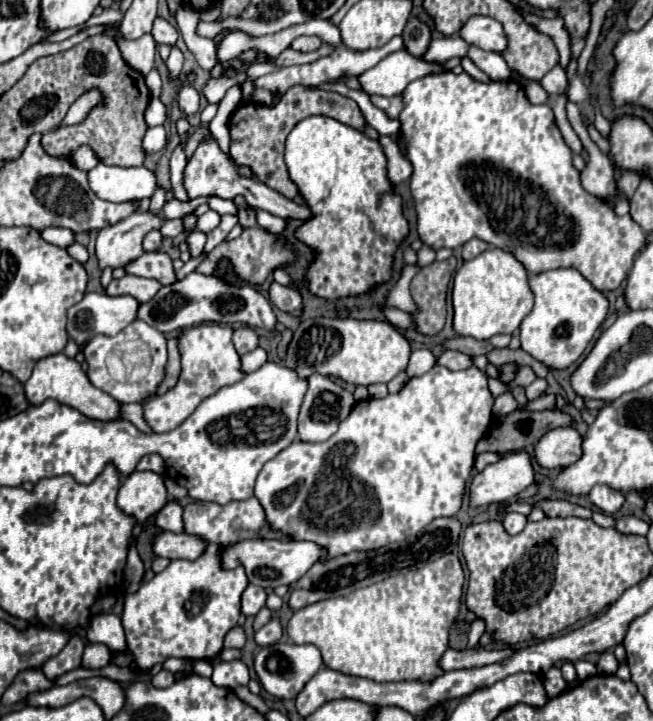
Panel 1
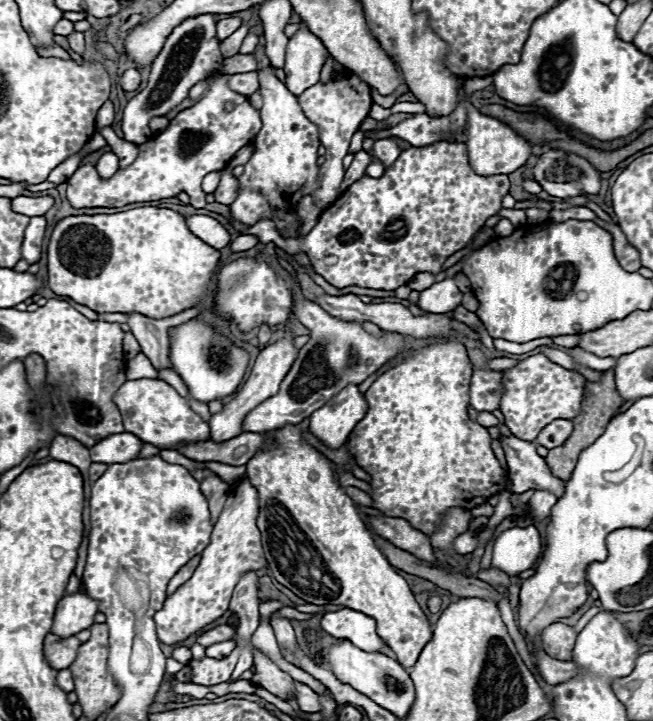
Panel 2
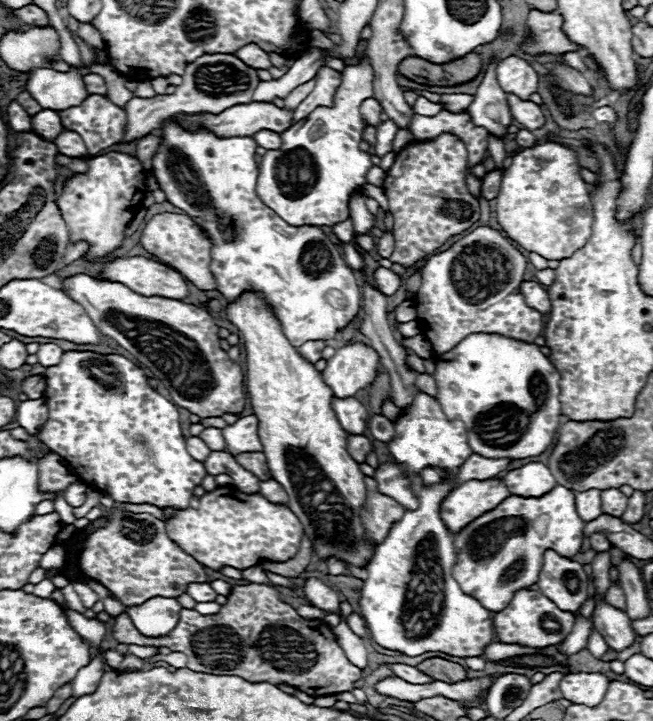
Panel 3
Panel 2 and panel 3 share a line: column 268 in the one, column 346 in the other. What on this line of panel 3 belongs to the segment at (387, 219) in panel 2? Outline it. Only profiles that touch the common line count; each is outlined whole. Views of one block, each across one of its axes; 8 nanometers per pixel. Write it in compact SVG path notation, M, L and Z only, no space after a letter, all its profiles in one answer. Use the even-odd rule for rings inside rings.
M350 219L335 224L334 226L332 226L332 231L338 237L338 239L343 243L348 243L353 240L354 230L352 225L352 220Z

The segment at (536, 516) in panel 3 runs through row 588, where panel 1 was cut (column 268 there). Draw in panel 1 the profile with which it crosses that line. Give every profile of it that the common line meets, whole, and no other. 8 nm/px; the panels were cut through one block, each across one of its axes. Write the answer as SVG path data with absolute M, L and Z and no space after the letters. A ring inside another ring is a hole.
M436 364L424 376L410 378L400 392L356 404L350 416L340 422L338 432L328 440L294 440L262 468L254 496L264 506L274 530L292 534L294 540L312 540L328 548L326 558L400 542L420 532L434 518L454 516L460 510L466 478L470 478L474 468L476 442L492 422L492 404L494 398L488 390L488 376L476 366L452 372Z

